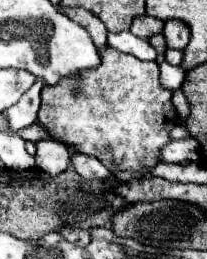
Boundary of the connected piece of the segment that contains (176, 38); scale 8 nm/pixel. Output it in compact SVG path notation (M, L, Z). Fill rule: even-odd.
M177 19L165 21L163 35L165 35L167 47L171 47L171 49L185 49L187 43L189 43L189 39L191 39L189 27L183 21L177 21Z

